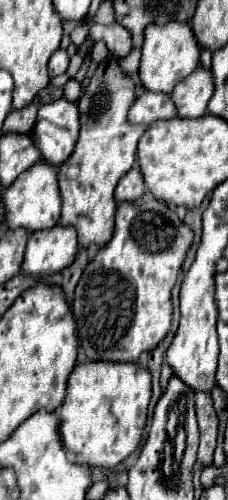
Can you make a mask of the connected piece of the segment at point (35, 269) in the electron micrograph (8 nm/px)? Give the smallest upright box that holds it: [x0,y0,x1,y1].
[22,225,78,277]

